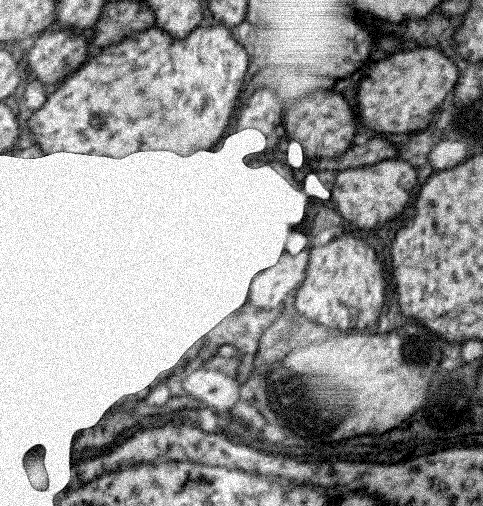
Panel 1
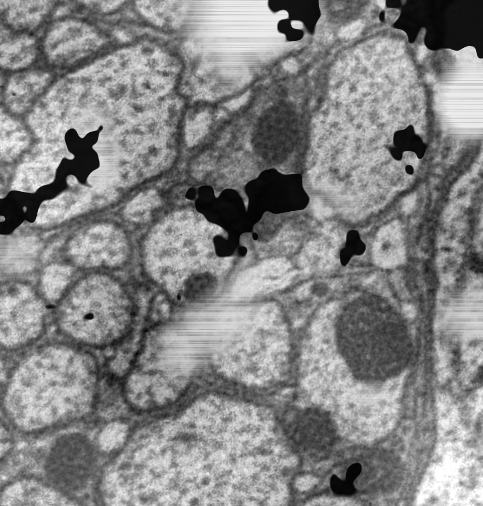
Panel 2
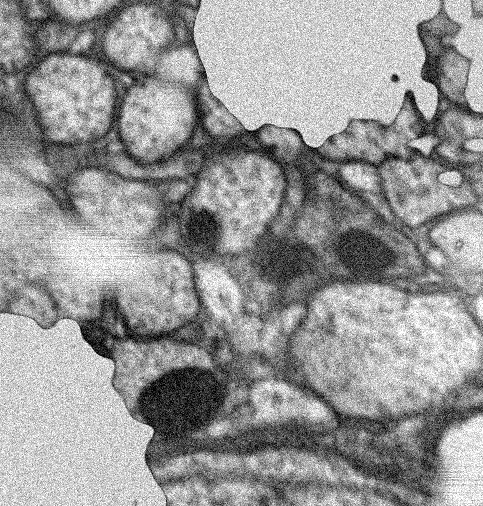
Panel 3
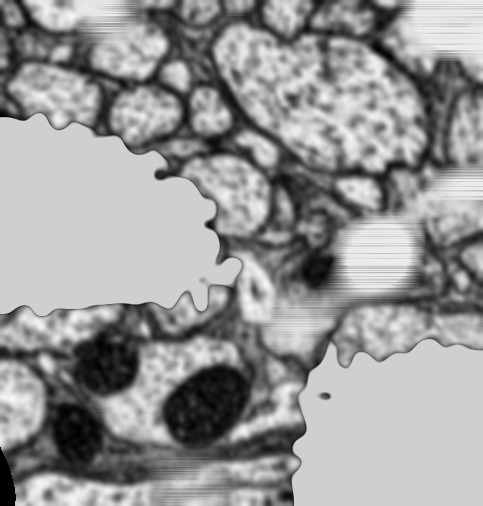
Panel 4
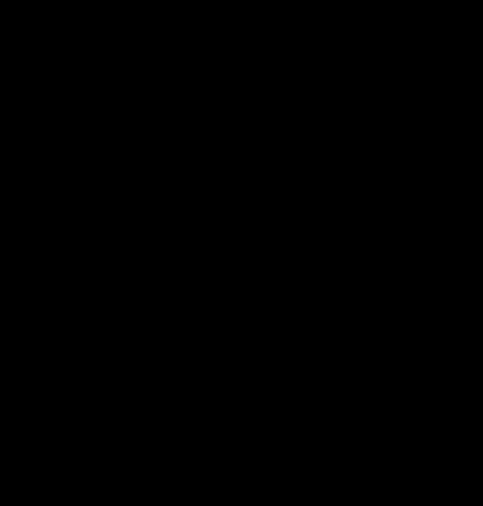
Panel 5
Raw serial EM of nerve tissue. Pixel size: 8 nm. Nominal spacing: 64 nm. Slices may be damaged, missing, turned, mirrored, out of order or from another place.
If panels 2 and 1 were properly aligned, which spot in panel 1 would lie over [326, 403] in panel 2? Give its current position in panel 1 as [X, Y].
[387, 363]

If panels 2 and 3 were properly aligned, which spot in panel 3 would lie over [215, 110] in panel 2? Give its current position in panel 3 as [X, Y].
[375, 192]

